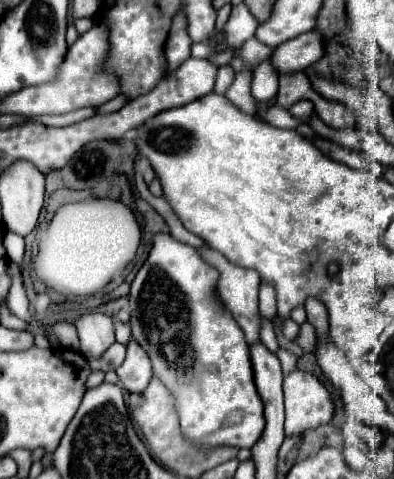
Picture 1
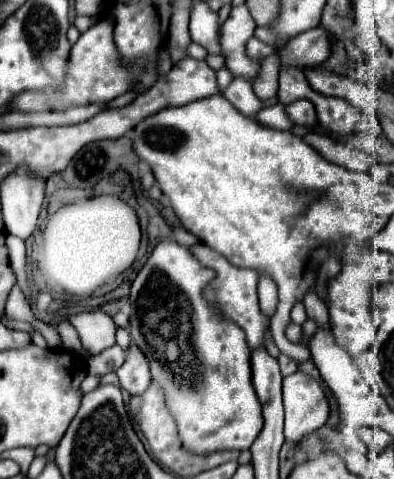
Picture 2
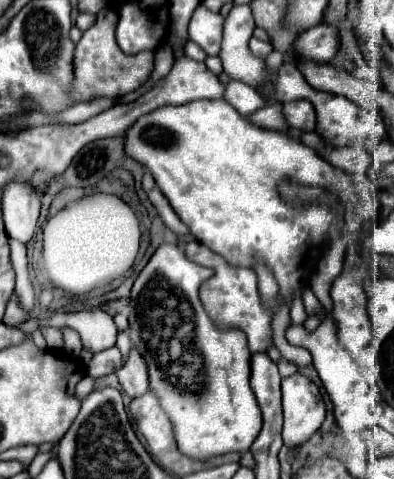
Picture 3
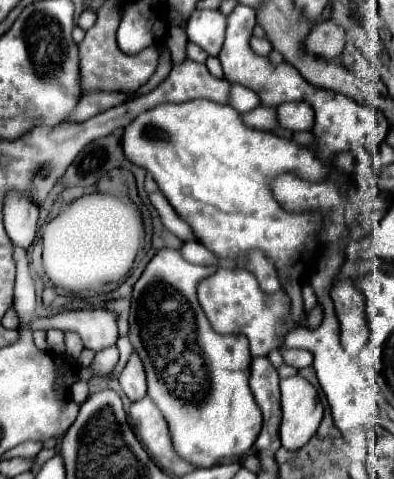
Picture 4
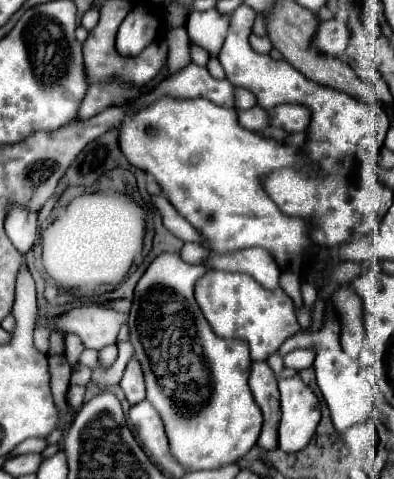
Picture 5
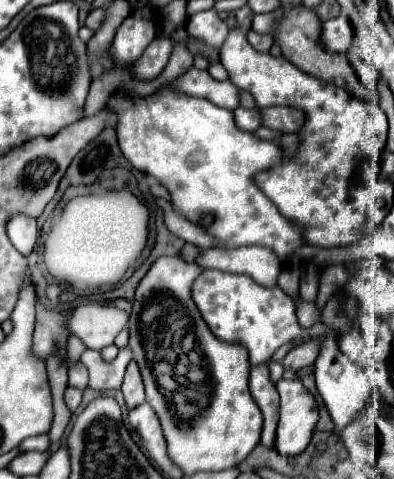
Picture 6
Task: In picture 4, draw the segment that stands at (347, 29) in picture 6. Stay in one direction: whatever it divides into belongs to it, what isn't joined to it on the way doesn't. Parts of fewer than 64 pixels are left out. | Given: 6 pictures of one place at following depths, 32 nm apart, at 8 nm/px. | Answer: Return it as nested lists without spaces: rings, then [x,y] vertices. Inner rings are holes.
[[[318,22],[312,26],[312,32],[308,32],[304,40],[304,48],[318,56],[318,58],[328,58],[334,60],[336,56],[342,54],[344,48],[344,30],[336,22]]]

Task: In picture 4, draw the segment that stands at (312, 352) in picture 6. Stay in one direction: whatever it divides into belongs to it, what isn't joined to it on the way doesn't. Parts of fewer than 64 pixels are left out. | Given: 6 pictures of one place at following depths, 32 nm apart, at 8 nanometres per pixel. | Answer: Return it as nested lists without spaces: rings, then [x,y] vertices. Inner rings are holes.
[[[283,342],[278,346],[283,360],[286,364],[294,366],[296,369],[302,369],[312,365],[313,356],[311,352],[304,349],[287,349]]]

